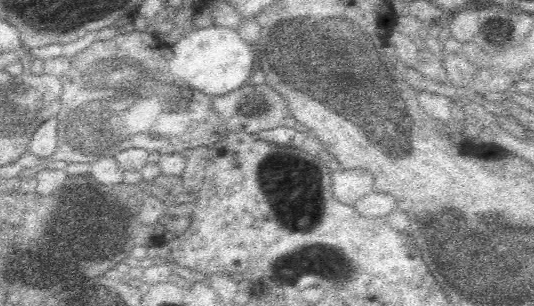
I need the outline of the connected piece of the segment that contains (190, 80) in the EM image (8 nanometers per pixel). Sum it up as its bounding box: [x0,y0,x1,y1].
[170,26,256,96]

